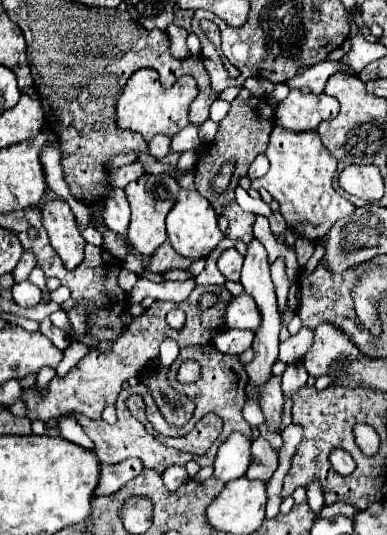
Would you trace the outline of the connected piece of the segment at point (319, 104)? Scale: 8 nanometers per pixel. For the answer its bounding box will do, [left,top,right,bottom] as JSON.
[275,88,339,132]

